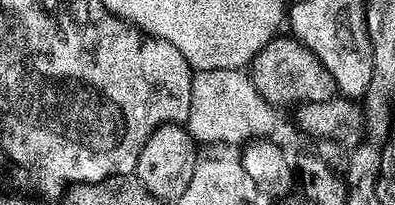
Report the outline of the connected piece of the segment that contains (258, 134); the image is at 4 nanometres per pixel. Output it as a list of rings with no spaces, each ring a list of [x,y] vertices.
[[[209,69],[196,71],[191,84],[191,105],[186,129],[194,141],[240,144],[261,138],[275,126],[272,103],[259,96],[252,77],[242,69]]]

